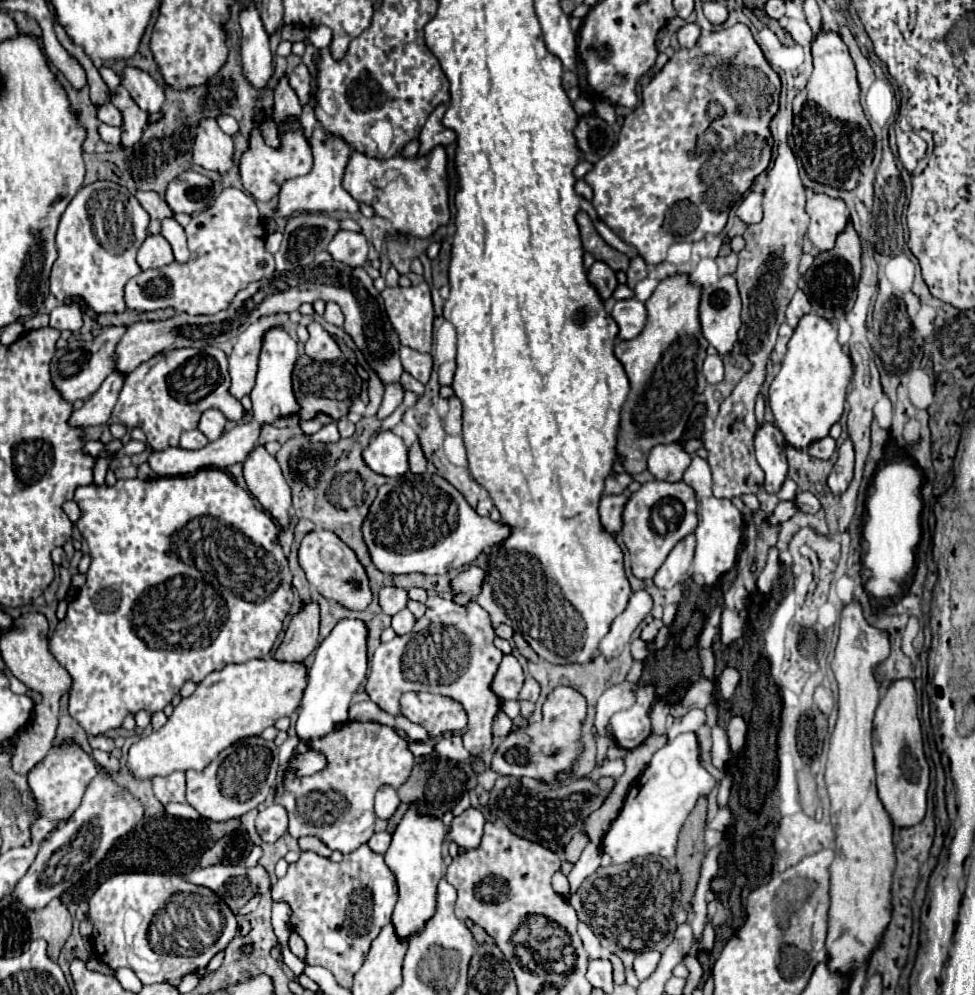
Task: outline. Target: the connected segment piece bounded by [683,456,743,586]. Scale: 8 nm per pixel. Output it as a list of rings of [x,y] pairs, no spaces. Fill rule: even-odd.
[[[693,456],[691,466],[685,470],[683,480],[695,490],[697,494],[697,516],[699,526],[695,530],[697,536],[697,548],[695,548],[695,560],[693,560],[693,580],[697,584],[715,584],[717,578],[731,570],[737,558],[737,548],[741,544],[743,536],[743,514],[731,504],[731,500],[719,500],[711,492],[711,468],[707,466],[707,460]]]

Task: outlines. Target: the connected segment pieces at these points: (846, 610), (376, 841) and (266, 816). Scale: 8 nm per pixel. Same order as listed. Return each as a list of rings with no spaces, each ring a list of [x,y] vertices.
[[[853,598],[843,606],[839,622],[839,642],[835,648],[835,658],[831,668],[839,684],[839,718],[831,734],[831,748],[825,772],[825,784],[831,798],[831,824],[837,834],[835,860],[831,864],[831,906],[829,906],[829,934],[825,950],[829,952],[831,968],[847,974],[855,970],[877,946],[883,930],[891,918],[891,874],[895,870],[895,848],[893,848],[893,824],[891,818],[877,796],[875,786],[875,764],[873,764],[873,714],[879,704],[879,682],[875,678],[875,668],[889,656],[889,632],[871,626],[865,618],[863,604]]]
[[[375,832],[371,836],[371,840],[369,840],[369,846],[371,846],[373,852],[381,852],[383,854],[387,850],[389,842],[391,842],[391,834],[389,832]]]
[[[271,804],[257,816],[257,832],[263,842],[275,842],[287,832],[287,812],[279,804]]]

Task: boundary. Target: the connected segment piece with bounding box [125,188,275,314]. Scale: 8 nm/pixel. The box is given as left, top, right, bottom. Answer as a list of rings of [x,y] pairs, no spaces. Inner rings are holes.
[[[225,188],[213,202],[211,208],[207,208],[201,214],[195,214],[185,228],[187,242],[189,242],[189,252],[191,258],[187,264],[167,264],[163,268],[155,270],[145,270],[139,276],[131,278],[125,286],[125,302],[127,308],[137,310],[137,312],[149,312],[149,310],[159,310],[159,308],[175,308],[177,312],[187,312],[187,314],[215,314],[223,308],[229,306],[231,298],[235,292],[245,288],[249,282],[261,280],[269,274],[275,272],[275,262],[273,256],[265,250],[265,230],[263,230],[263,218],[255,206],[255,200],[245,194],[243,190],[237,188]]]

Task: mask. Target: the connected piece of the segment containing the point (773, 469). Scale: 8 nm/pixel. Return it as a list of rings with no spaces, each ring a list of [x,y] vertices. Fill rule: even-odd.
[[[763,422],[755,432],[757,462],[765,472],[765,490],[775,494],[787,478],[785,438],[773,422]]]

